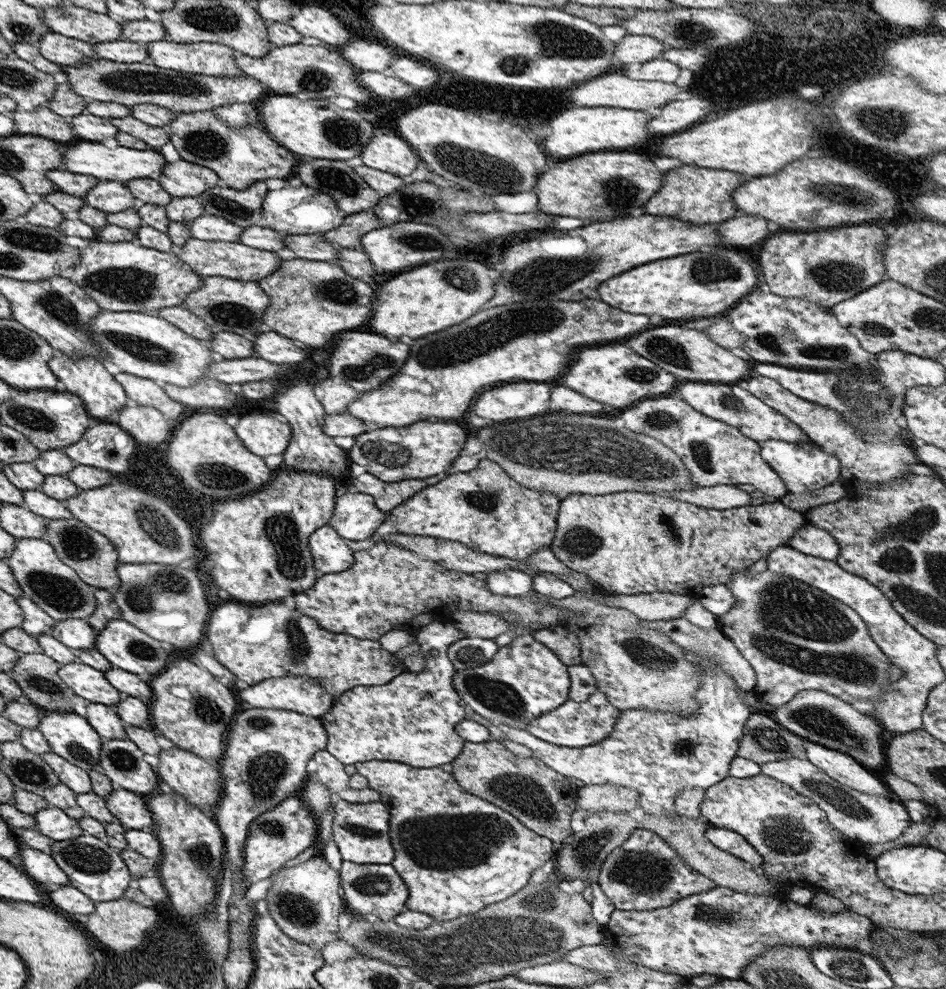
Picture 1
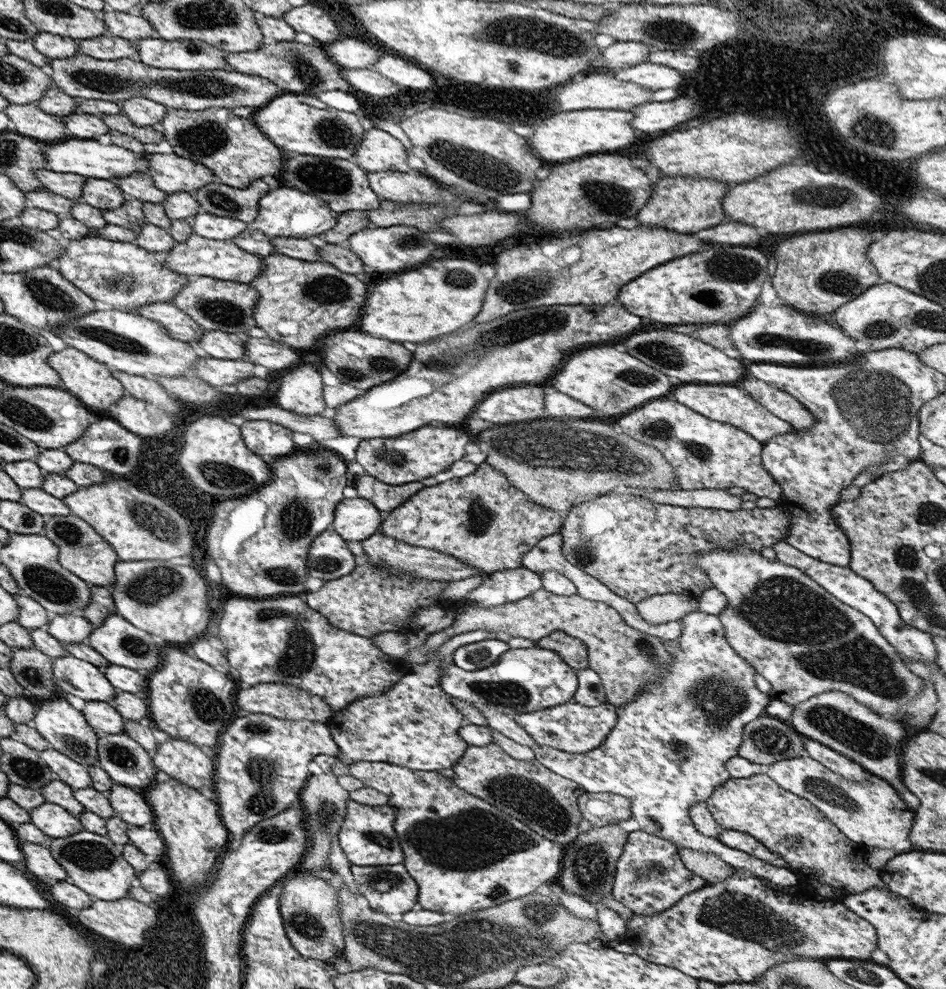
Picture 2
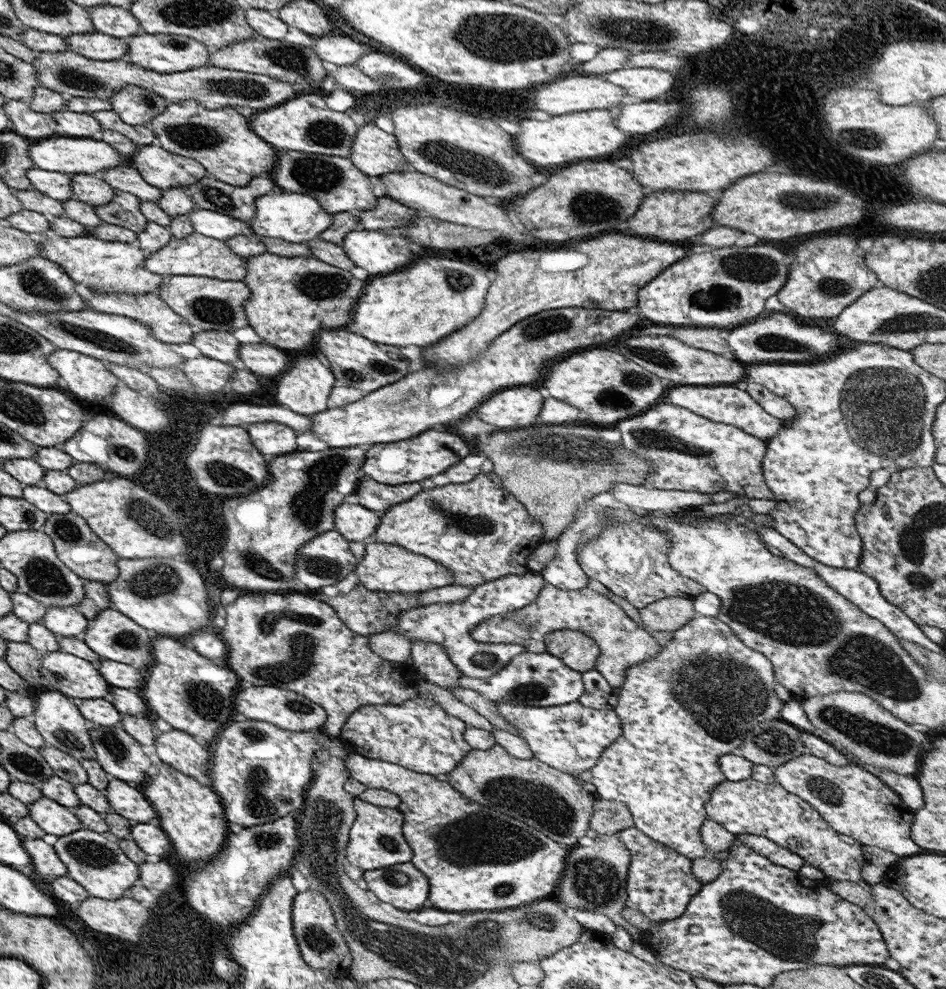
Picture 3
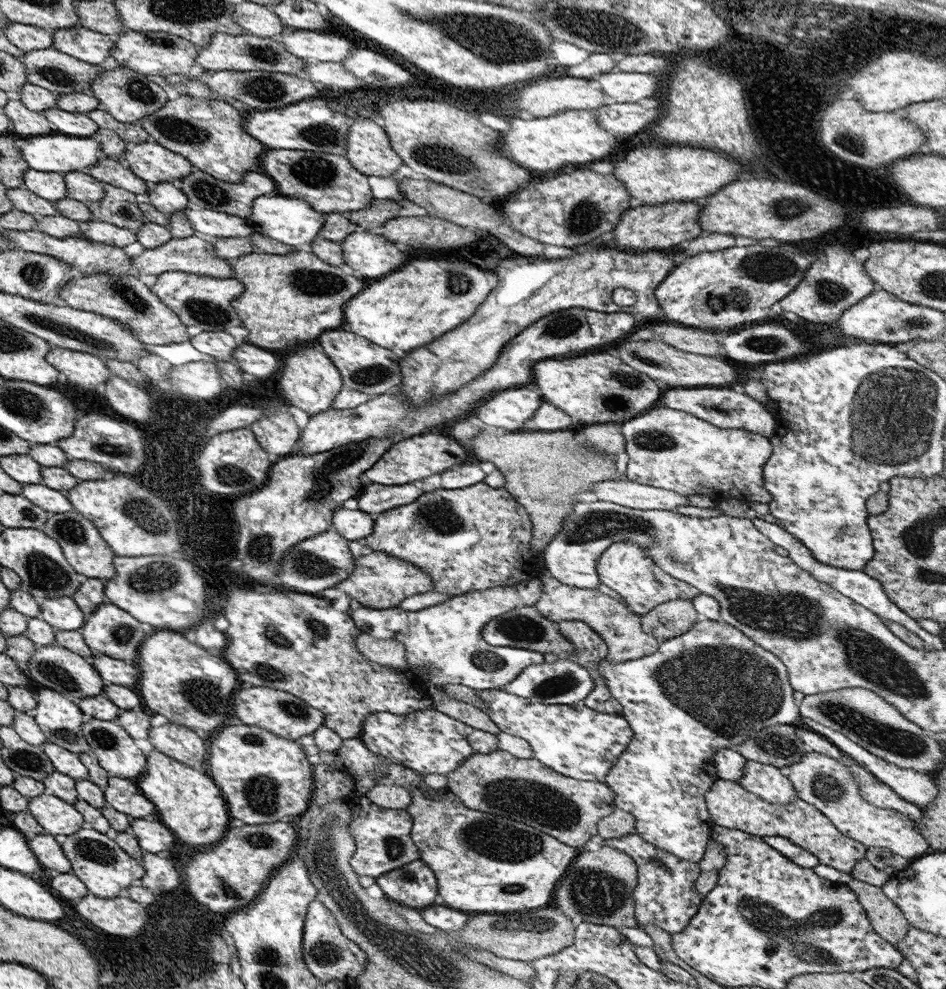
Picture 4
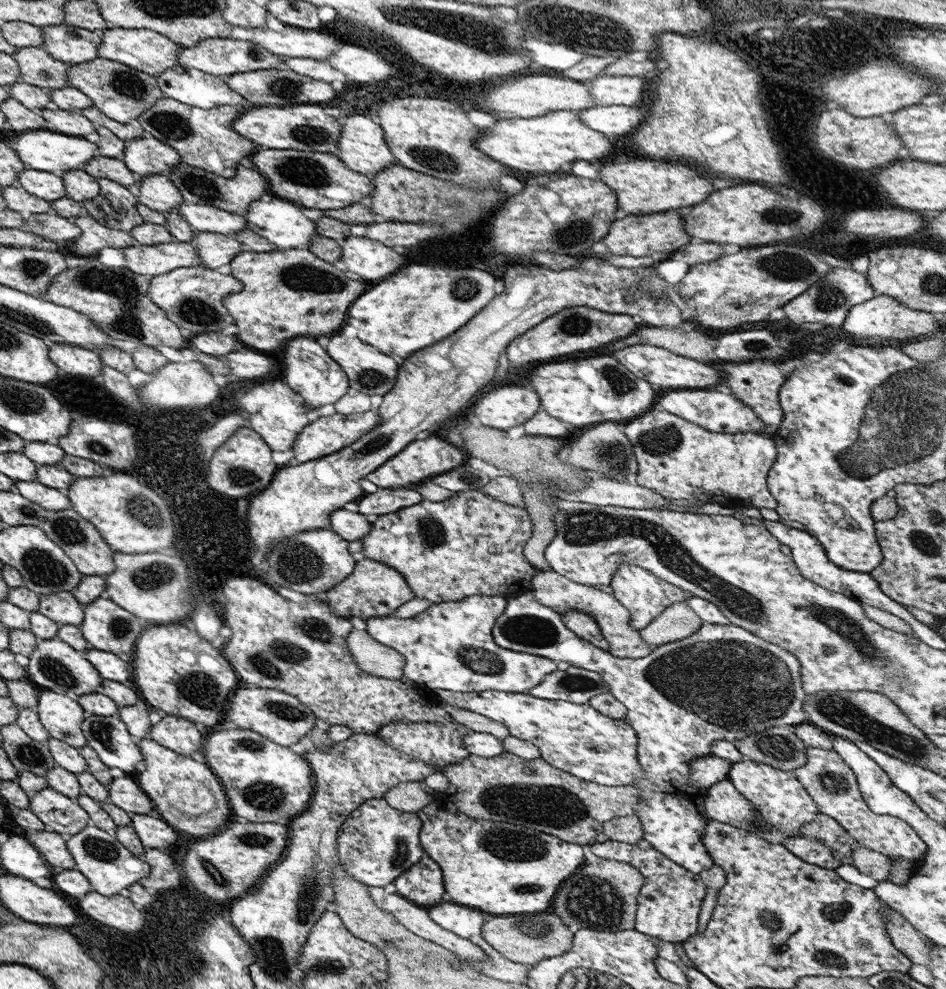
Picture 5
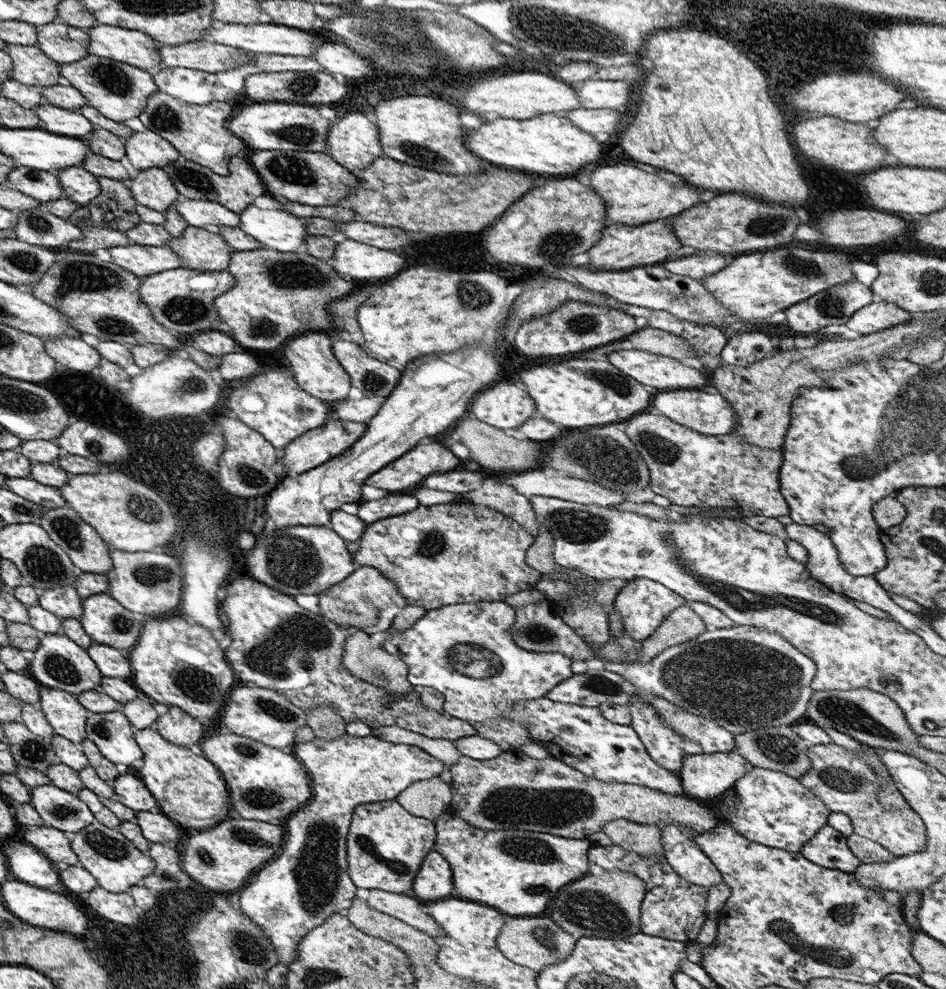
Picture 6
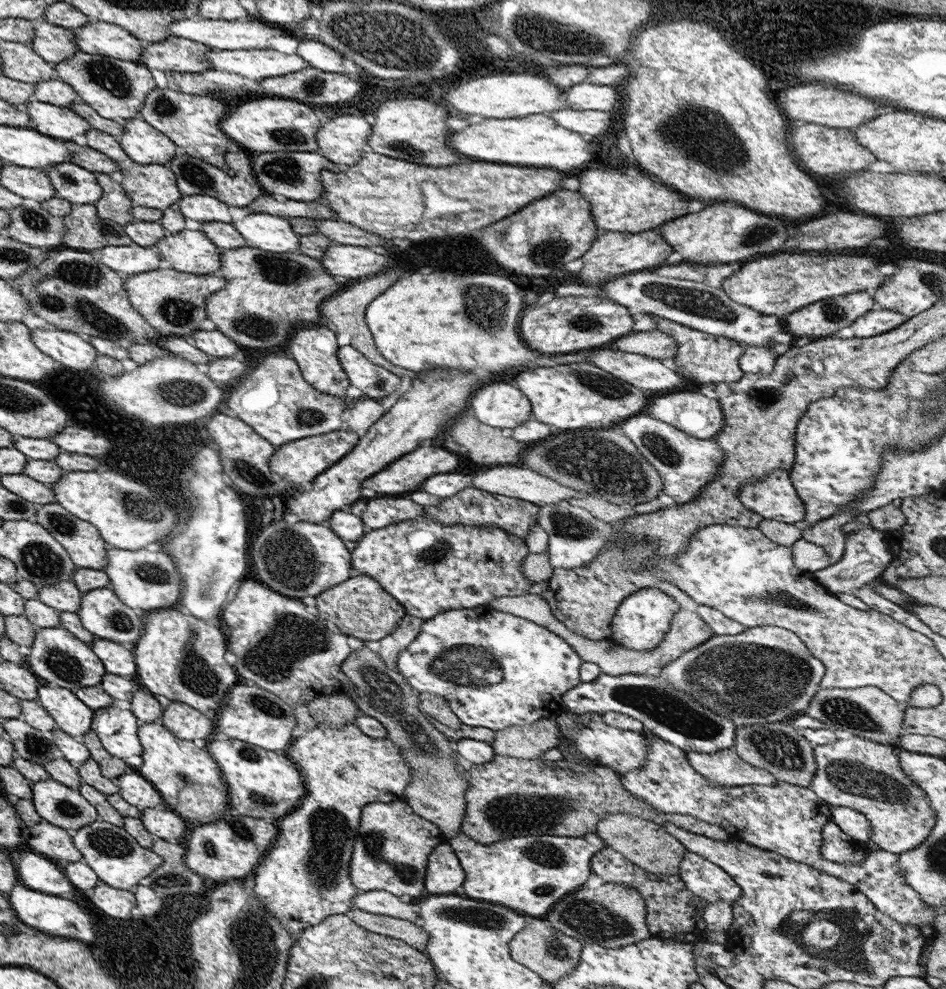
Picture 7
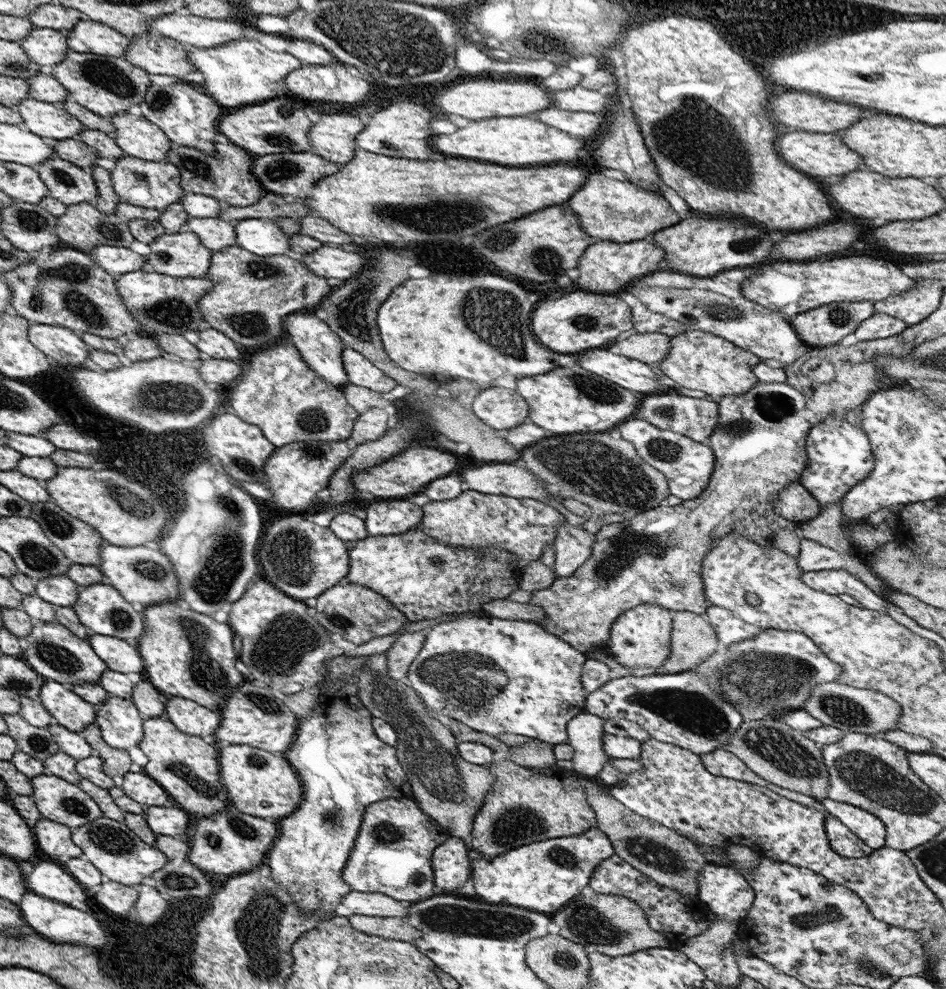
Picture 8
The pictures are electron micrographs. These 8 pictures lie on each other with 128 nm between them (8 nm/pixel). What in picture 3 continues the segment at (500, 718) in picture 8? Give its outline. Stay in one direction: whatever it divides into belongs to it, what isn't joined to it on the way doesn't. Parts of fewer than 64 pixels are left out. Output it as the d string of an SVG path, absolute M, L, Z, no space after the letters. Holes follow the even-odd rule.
M530 571L522 575L506 574L475 586L471 594L463 601L428 604L400 612L391 631L403 635L411 643L427 641L427 644L440 644L460 675L474 679L486 679L506 665L511 657L525 651L525 647L518 644L477 642L471 638L472 627L486 618L500 617L503 613L535 602L544 583L542 575L538 572Z

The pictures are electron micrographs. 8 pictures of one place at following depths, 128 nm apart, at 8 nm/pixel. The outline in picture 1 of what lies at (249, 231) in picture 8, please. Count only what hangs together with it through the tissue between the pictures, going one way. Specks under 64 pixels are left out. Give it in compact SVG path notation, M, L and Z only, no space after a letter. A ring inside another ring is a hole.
M288 180L279 190L268 190L262 202L260 225L285 235L324 233L337 228L343 220L335 200L314 188Z

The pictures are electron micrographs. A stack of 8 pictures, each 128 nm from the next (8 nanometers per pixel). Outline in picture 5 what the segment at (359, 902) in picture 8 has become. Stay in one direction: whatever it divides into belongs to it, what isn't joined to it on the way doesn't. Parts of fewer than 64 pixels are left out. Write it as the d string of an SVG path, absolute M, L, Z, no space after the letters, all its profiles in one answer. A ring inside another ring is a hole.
M368 886L369 896L385 912L392 914L404 928L465 961L485 961L481 948L435 924L428 916L424 906L399 896L397 893L385 893L383 887Z

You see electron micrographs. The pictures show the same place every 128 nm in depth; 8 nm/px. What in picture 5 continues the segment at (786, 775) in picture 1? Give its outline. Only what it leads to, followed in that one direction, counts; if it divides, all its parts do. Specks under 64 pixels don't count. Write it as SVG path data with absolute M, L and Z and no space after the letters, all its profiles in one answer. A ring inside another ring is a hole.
M806 747L806 761L793 769L795 777L805 792L814 800L821 814L830 816L858 844L880 852L885 856L921 862L926 853L926 844L904 820L891 815L874 813L862 799L854 772L834 750Z

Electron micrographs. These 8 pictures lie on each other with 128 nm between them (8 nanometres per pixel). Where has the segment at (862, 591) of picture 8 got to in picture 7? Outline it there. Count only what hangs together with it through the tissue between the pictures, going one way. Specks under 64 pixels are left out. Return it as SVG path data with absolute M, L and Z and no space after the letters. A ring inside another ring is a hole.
M872 527L848 532L844 535L843 546L843 554L838 561L821 571L812 573L815 582L833 595L838 593L851 595L857 588L872 583L879 578L880 573L892 559L891 551L884 540L884 533L875 531Z

